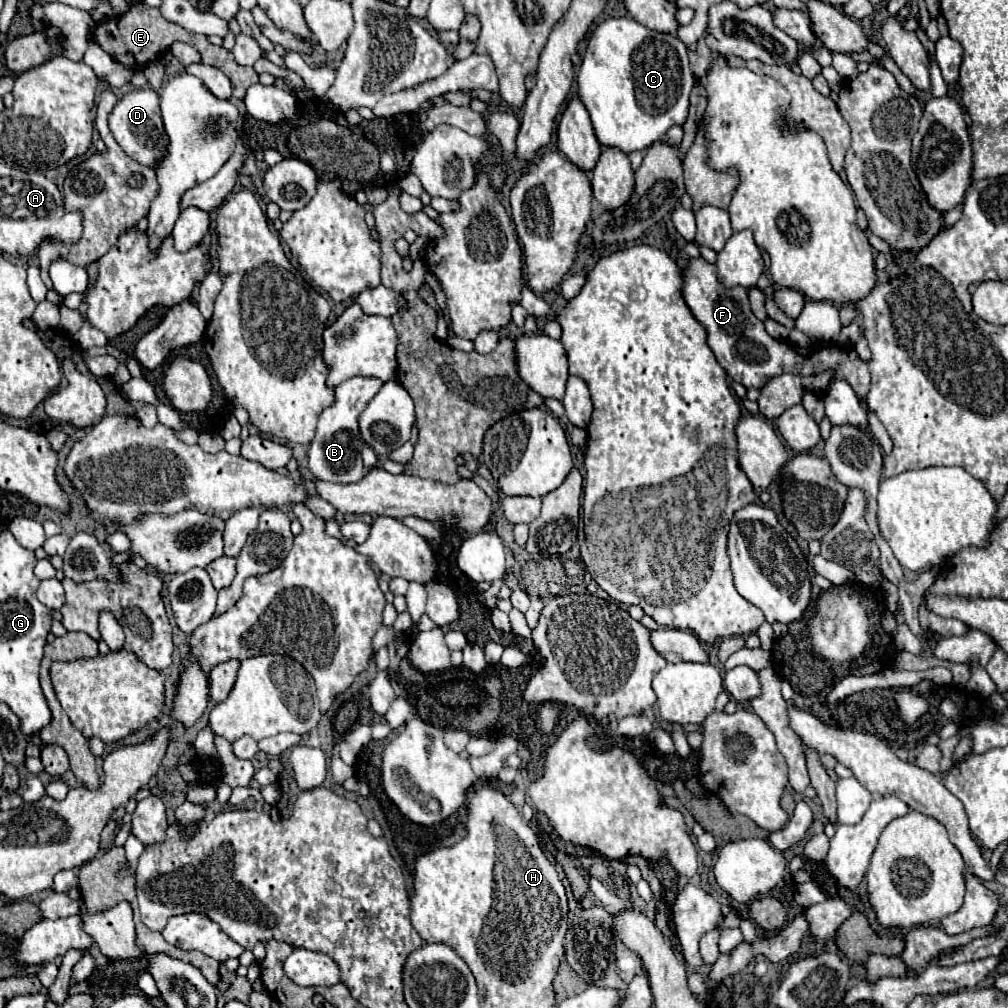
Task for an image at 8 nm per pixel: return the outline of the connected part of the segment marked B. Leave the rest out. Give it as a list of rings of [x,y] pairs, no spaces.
[[[352,377],[344,383],[340,383],[334,391],[334,403],[322,411],[316,437],[310,443],[308,451],[308,467],[318,481],[332,481],[340,485],[356,483],[360,477],[364,477],[362,467],[362,441],[358,433],[358,415],[364,409],[364,405],[380,391],[384,381],[376,381],[376,377]]]

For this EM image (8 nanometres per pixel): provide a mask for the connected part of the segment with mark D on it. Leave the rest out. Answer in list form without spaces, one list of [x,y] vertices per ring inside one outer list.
[[[138,89],[126,93],[122,99],[118,99],[116,107],[112,109],[108,123],[118,145],[134,161],[140,161],[142,165],[154,169],[156,161],[164,157],[164,149],[168,149],[168,133],[164,133],[164,123],[160,117],[160,97],[154,89]]]

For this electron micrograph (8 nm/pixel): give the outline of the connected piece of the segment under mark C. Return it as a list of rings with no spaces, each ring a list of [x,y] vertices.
[[[618,17],[600,23],[588,39],[588,47],[578,73],[578,97],[590,113],[592,127],[600,145],[632,153],[646,151],[654,141],[662,139],[672,125],[682,125],[686,121],[692,83],[694,75],[690,71],[688,49],[676,35],[652,31],[640,25],[636,19]]]

